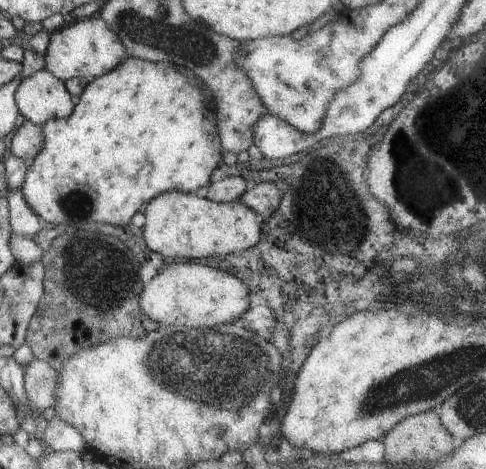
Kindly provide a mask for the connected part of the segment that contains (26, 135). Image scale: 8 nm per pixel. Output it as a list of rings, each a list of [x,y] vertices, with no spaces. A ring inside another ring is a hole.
[[[28,120],[7,139],[8,153],[30,162],[44,146],[43,128]]]

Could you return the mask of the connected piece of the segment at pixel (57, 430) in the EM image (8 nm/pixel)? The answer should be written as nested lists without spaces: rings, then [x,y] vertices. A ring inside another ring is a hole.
[[[48,415],[47,426],[39,434],[42,443],[46,443],[53,451],[82,452],[86,449],[84,437],[76,427]]]

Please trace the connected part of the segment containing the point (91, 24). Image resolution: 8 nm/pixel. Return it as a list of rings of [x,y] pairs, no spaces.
[[[98,16],[85,17],[72,26],[54,30],[49,36],[49,45],[45,55],[44,69],[56,78],[66,82],[73,78],[93,80],[100,75],[114,70],[124,59],[129,57],[124,45],[116,33]]]

